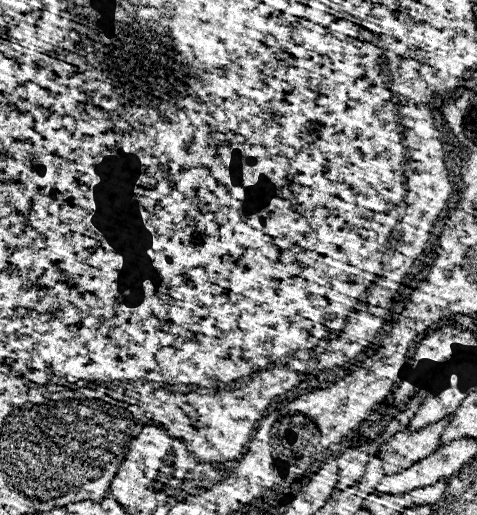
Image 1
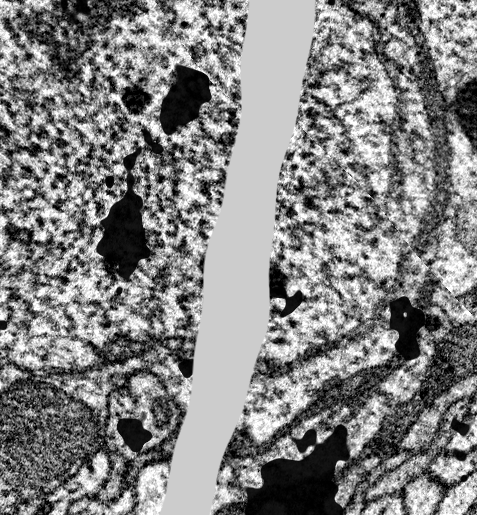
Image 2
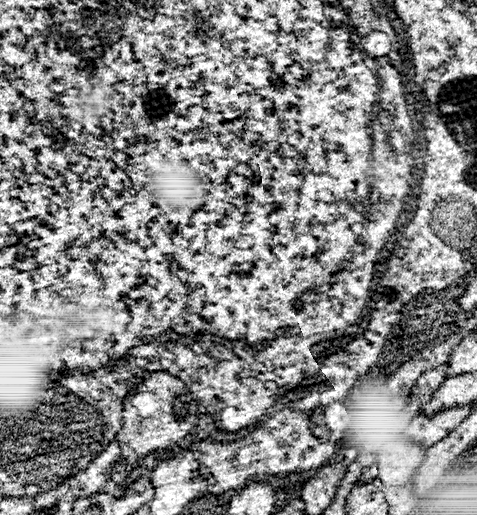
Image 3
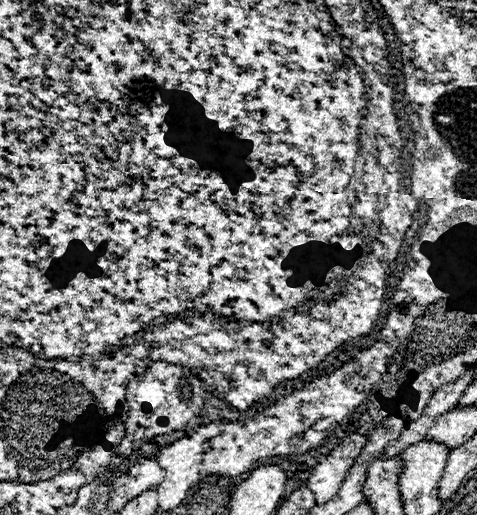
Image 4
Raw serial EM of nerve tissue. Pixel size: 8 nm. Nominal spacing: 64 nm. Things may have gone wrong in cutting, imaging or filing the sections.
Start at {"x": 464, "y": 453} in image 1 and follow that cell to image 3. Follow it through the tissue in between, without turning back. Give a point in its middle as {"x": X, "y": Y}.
{"x": 461, "y": 390}

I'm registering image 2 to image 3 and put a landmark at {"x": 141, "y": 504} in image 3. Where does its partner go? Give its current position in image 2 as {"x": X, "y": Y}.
{"x": 128, "y": 501}

